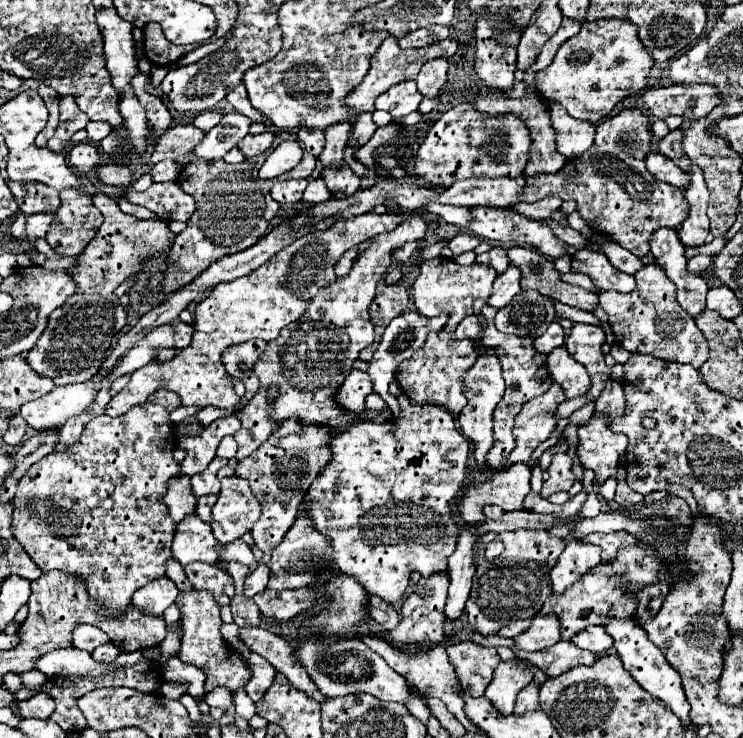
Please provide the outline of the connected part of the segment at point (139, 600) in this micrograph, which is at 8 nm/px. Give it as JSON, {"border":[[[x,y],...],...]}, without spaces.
{"border":[[[168,576],[156,578],[148,582],[144,588],[136,590],[132,596],[132,604],[146,614],[162,614],[170,604],[178,598],[178,588]]]}

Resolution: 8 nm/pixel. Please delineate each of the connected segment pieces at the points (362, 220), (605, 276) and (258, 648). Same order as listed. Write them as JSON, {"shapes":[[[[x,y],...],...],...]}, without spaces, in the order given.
{"shapes":[[[[366,212],[348,220],[340,220],[326,232],[312,232],[294,240],[248,276],[218,284],[210,290],[208,298],[196,306],[196,332],[192,344],[180,350],[166,364],[150,362],[136,370],[130,376],[130,382],[108,402],[106,414],[112,418],[126,414],[132,406],[146,402],[146,398],[160,388],[160,382],[162,388],[176,392],[184,406],[236,408],[240,398],[232,390],[232,378],[222,364],[222,352],[228,346],[250,338],[260,338],[266,342],[274,340],[284,326],[298,320],[308,310],[310,300],[322,288],[336,280],[334,264],[346,250],[368,238],[374,238],[376,234],[394,230],[400,222],[402,216],[398,212]]],[[[582,248],[572,256],[572,272],[582,272],[590,276],[600,292],[632,292],[636,288],[634,276],[616,270],[602,252],[592,252],[588,248]]],[[[254,626],[254,628],[240,628],[238,640],[242,640],[252,652],[266,658],[278,672],[282,672],[296,688],[306,692],[310,698],[314,698],[318,702],[326,700],[326,696],[322,696],[318,692],[318,688],[314,686],[314,682],[308,678],[304,668],[294,662],[292,648],[280,636]]]]}

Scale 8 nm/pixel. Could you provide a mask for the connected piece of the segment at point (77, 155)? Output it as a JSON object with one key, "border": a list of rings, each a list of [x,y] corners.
{"border":[[[90,142],[76,144],[70,150],[68,160],[74,166],[74,170],[80,174],[94,174],[96,164],[102,164],[102,156],[96,152],[96,146],[92,146]]]}

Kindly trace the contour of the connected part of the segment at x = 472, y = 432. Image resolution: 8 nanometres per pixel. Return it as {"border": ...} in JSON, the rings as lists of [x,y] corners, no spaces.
{"border":[[[478,354],[474,366],[464,374],[464,396],[468,398],[468,404],[458,414],[458,422],[460,422],[464,436],[468,436],[474,444],[474,456],[476,456],[478,466],[484,468],[484,456],[492,448],[492,442],[494,442],[494,438],[492,438],[492,412],[504,396],[504,378],[502,378],[500,362],[494,354]]]}

